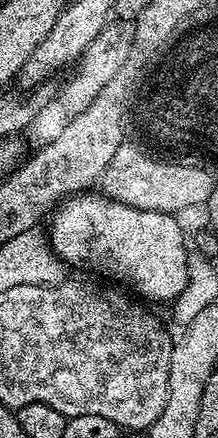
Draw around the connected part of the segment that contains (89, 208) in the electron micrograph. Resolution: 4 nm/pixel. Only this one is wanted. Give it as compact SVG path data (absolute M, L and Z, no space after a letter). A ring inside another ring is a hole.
M87 190L69 196L51 213L52 225L46 228L46 235L58 259L65 265L72 267L73 264L76 268L89 268L100 276L109 276L117 280L112 282L127 286L145 301L175 300L186 286L190 251L189 245L184 245L184 232L176 221L179 219L171 212L138 210L94 193Z

